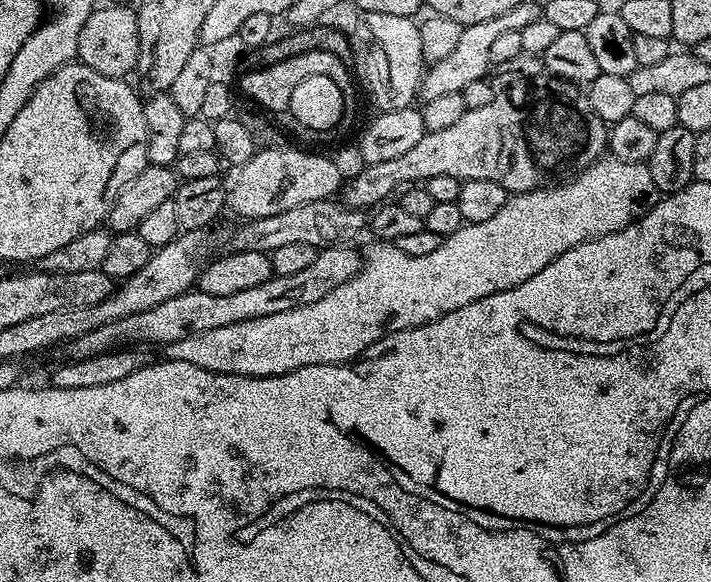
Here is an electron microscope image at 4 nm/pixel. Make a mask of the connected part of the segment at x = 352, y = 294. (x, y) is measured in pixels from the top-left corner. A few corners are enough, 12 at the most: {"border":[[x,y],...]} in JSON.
{"border":[[601,158],[509,195],[414,258],[286,314],[178,338],[226,376],[347,364],[636,223],[647,164]]}

